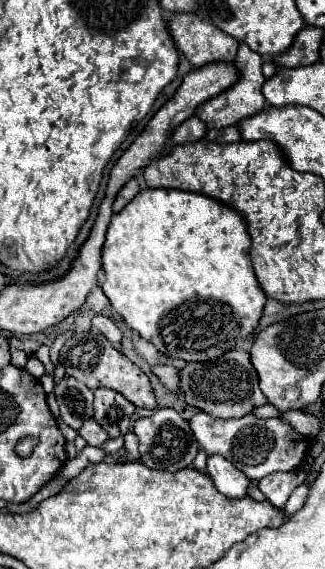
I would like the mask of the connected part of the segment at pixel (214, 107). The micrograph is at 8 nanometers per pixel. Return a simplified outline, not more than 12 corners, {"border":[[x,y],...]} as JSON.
{"border":[[240,42],[238,82],[206,100],[196,114],[226,128],[264,106],[260,54]]}

